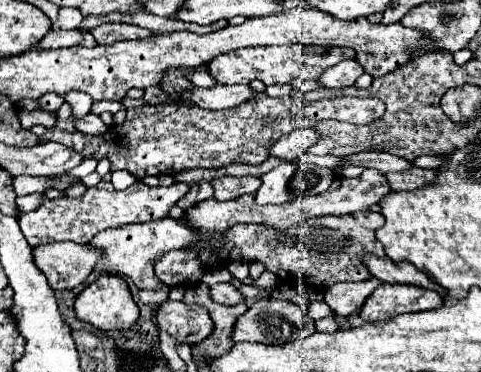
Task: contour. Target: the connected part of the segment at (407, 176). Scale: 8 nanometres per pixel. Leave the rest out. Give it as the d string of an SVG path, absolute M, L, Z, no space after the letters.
M411 168L407 172L389 172L387 180L393 190L417 190L431 184L437 178L439 170L423 170Z

